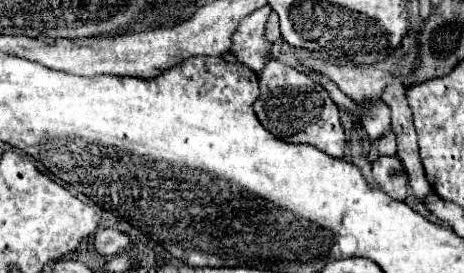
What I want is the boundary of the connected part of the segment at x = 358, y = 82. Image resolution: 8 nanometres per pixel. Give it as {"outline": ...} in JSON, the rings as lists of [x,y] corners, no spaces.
{"outline":[[[305,60],[305,66],[311,66],[319,70],[321,74],[327,74],[349,98],[355,102],[367,102],[367,100],[379,100],[385,86],[395,78],[391,72],[373,68],[373,66],[333,66],[331,62],[323,60]]]}

